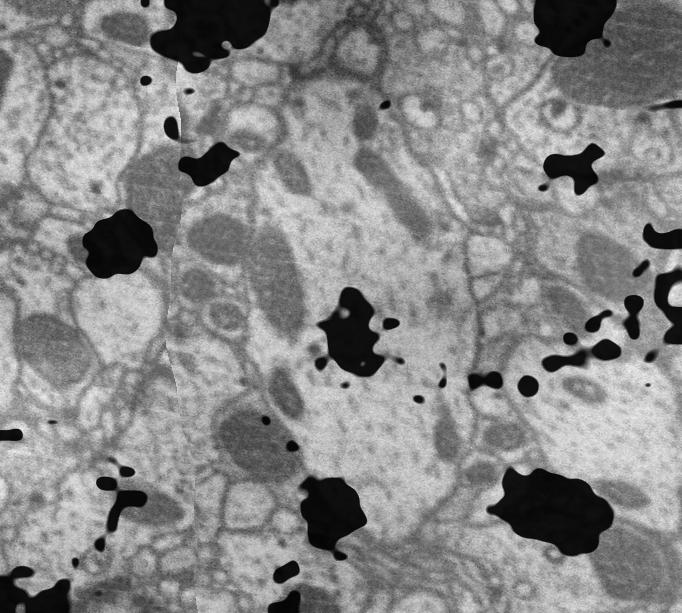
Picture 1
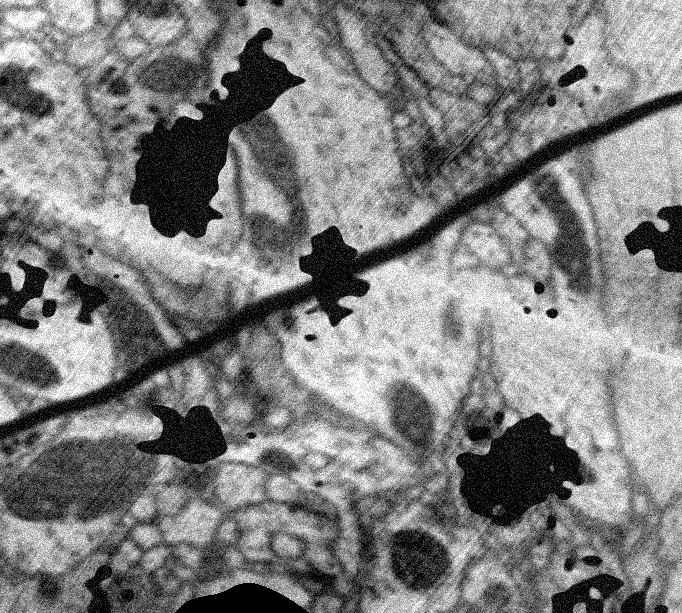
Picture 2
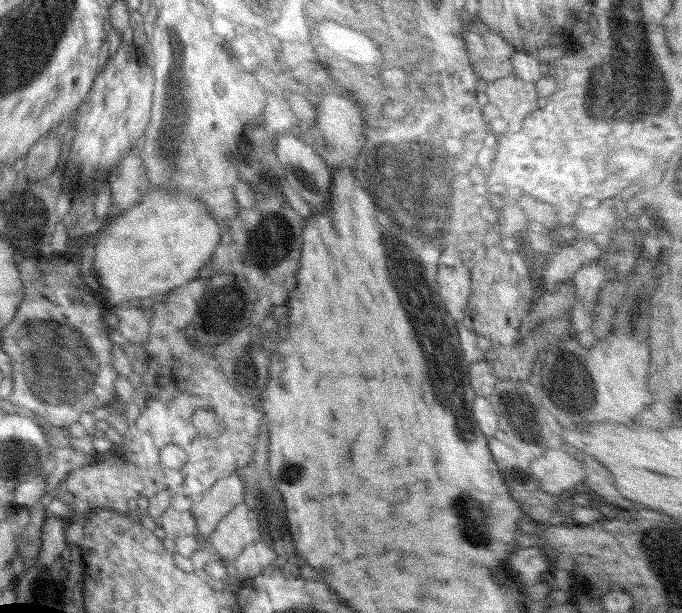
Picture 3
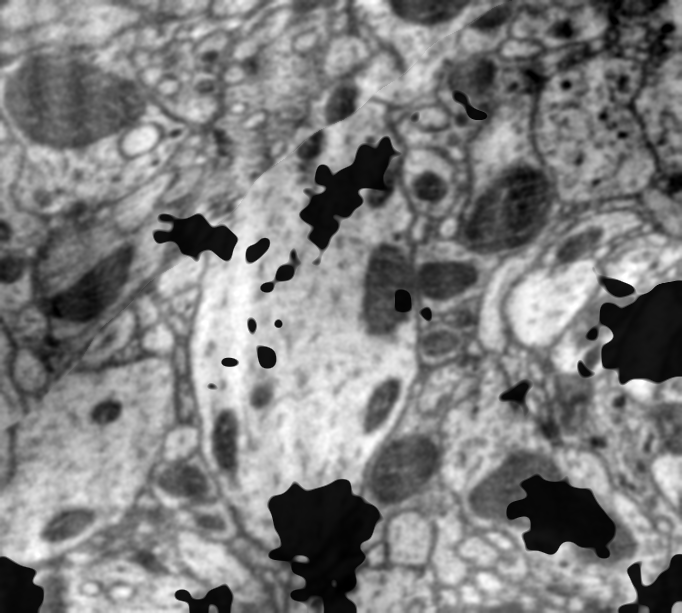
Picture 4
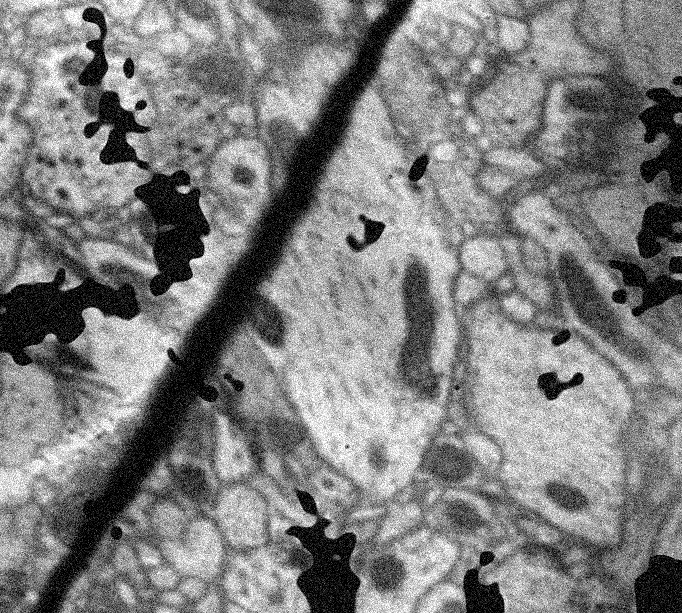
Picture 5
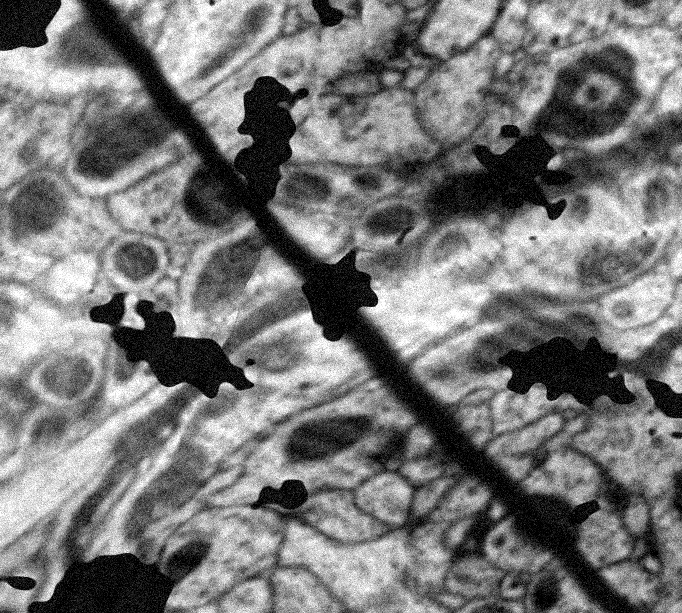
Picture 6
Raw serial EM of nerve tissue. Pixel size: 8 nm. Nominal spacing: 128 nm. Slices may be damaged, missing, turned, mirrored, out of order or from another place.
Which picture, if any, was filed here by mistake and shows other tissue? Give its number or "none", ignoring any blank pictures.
6

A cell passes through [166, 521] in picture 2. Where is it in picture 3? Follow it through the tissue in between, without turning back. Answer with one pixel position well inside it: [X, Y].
[227, 493]

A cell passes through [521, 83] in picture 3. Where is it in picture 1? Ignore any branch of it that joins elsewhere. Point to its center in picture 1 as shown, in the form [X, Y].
[528, 61]

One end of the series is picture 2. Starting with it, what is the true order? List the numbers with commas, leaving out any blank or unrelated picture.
2, 5, 4, 1, 3

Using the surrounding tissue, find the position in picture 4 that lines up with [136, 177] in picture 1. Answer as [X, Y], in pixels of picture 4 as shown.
[538, 173]

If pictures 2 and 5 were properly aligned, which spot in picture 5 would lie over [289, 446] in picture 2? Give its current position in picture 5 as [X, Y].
[286, 476]

